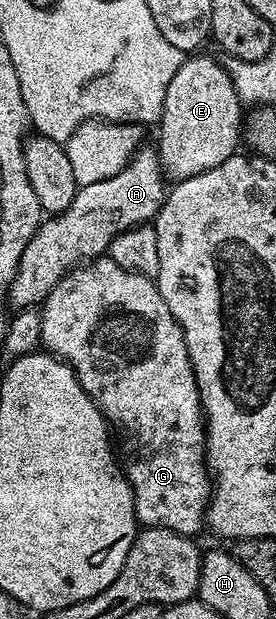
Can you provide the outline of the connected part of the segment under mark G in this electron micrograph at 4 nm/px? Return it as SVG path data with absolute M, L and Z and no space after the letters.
M109 258L88 260L76 268L70 269L65 276L56 282L56 286L40 305L42 313L42 342L45 351L72 366L78 375L82 388L96 402L102 415L106 417L111 429L122 439L120 444L120 463L126 473L126 480L134 495L134 509L138 515L139 525L148 528L172 530L181 536L197 537L197 532L206 524L206 508L210 504L212 491L212 473L206 462L206 422L202 410L202 399L198 393L198 383L194 377L194 367L188 358L188 346L184 342L182 327L176 322L172 310L168 310L168 302L160 294L157 283L151 277L139 272L129 272L124 266L116 266Z

